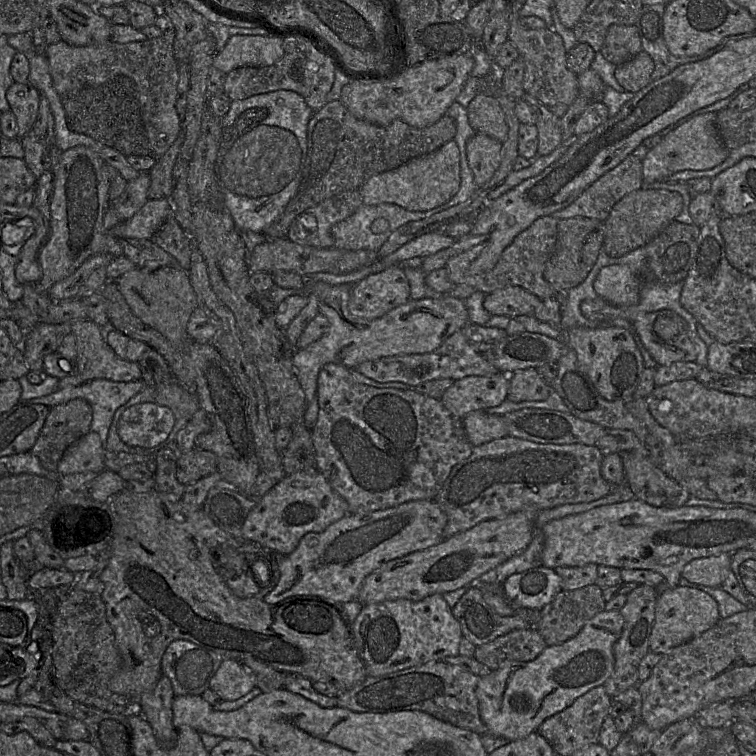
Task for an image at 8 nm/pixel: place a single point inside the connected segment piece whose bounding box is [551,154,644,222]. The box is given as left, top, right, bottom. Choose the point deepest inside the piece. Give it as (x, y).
(597, 201)

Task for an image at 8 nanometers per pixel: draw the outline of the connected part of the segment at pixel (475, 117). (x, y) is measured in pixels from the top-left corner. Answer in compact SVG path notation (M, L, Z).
M480 93L467 107L471 127L503 144L508 135L505 114L493 94Z

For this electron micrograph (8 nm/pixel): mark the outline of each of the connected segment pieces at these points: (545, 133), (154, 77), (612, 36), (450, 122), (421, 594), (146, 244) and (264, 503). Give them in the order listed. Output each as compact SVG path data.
M524 93L523 100L537 108L538 120L538 156L550 154L562 143L561 118L552 113L545 104L529 93Z
M175 30L164 31L157 38L129 43L109 40L102 44L72 46L65 41L49 44L45 55L53 87L60 97L84 87L97 86L118 75L131 77L138 90L140 112L152 155L161 157L181 133L181 120L176 109L178 98L178 62L174 57Z
M613 24L609 27L602 49L603 56L620 65L630 61L643 50L636 25Z
M340 100L327 102L313 113L308 123L307 157L298 190L283 213L262 233L268 239L286 238L292 221L306 209L342 192L358 189L374 175L434 152L455 134L455 121L448 115L425 128L414 128L401 120L378 126L354 117Z
M518 511L501 519L485 520L426 549L393 559L364 579L358 601L362 605L397 599L420 601L432 594L473 586L481 575L528 547L538 512Z
M118 239L123 255L132 260L138 268L156 270L165 266L180 267L177 260L149 239Z
M309 468L286 475L257 500L255 507L248 513L243 523L242 536L246 541L257 542L276 555L288 555L297 548L306 533L322 532L347 514L349 514L349 507L346 500L331 487L317 468Z

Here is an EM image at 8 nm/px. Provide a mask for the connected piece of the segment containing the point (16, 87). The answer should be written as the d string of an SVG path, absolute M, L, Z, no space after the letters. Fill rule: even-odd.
M13 82L6 98L17 123L17 138L22 139L33 128L38 116L40 92L30 83Z

